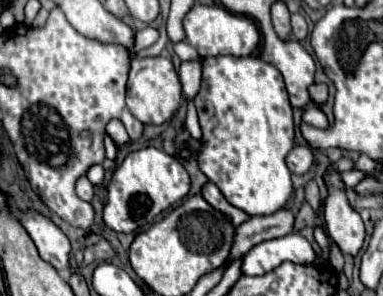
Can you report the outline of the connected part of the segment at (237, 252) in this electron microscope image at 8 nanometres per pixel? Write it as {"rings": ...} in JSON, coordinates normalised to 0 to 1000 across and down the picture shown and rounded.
{"rings":[[[755,703],[718,716],[718,730],[661,730],[640,743],[614,777],[614,838],[603,838],[593,892],[603,892],[603,878],[640,865],[676,818],[755,791],[765,777],[765,757],[770,757],[770,716]]]}

